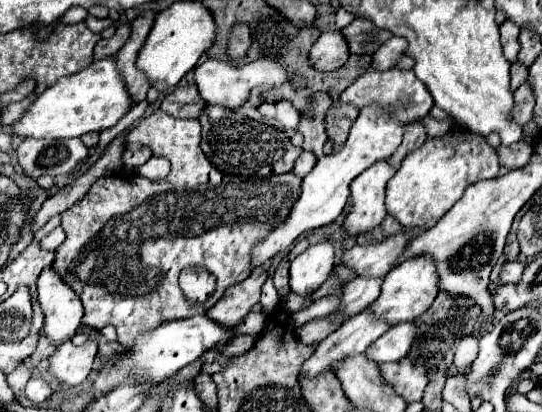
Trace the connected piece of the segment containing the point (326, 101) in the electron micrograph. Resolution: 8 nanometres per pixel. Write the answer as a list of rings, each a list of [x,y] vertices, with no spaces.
[[[317,93],[309,105],[301,111],[299,117],[299,127],[297,131],[305,137],[303,149],[315,153],[317,157],[323,155],[323,145],[327,141],[325,133],[325,113],[331,107],[331,97],[329,93]]]

